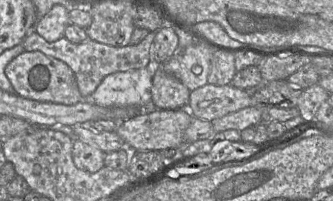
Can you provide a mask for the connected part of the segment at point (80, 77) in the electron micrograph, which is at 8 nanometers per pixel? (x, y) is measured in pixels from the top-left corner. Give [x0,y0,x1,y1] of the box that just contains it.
[22,31,156,99]

